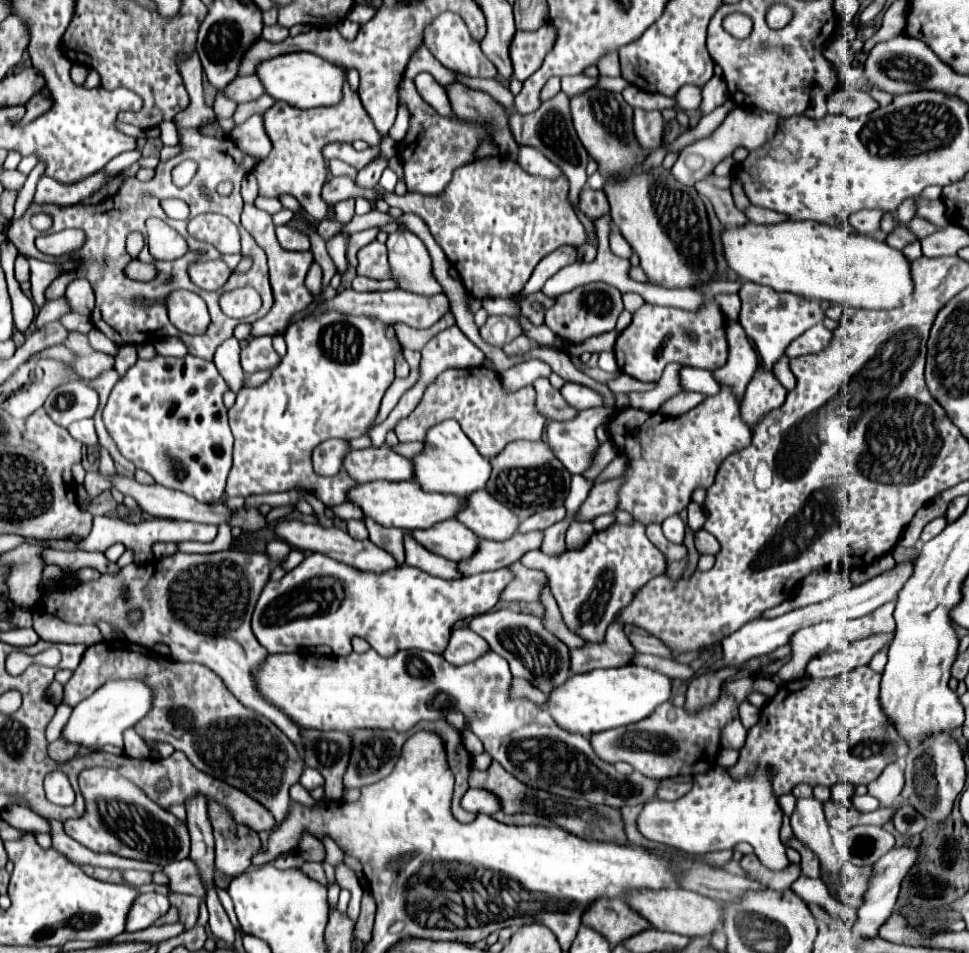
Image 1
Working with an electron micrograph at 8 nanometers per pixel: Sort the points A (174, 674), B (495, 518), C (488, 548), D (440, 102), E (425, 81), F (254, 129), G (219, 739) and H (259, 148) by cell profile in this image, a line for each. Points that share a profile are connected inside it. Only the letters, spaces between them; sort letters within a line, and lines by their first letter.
A G
B
C
D E
F H

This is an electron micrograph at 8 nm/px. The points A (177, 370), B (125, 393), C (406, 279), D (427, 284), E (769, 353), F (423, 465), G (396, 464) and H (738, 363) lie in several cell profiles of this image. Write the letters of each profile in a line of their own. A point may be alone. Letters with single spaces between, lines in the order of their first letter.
A B
C D
E
F
G
H

